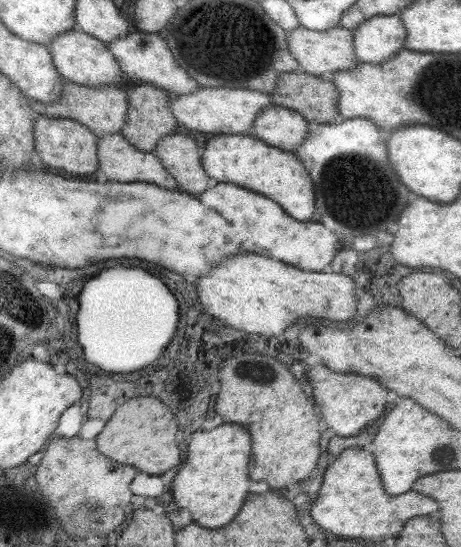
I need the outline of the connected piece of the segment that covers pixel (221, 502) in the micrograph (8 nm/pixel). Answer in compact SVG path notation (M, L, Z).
M221 424L209 432L193 432L187 446L185 468L173 478L171 494L179 508L191 512L191 518L203 528L219 528L233 520L247 494L247 460L251 438L245 428L237 424Z

